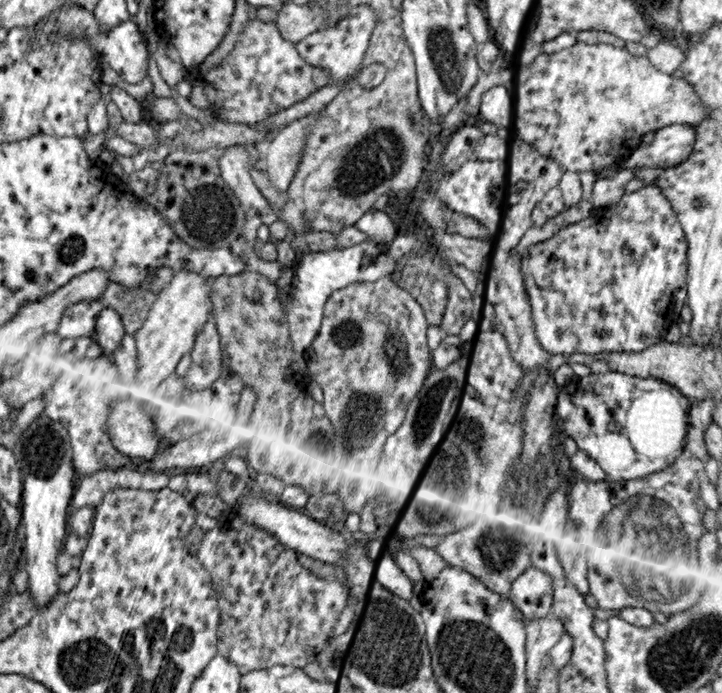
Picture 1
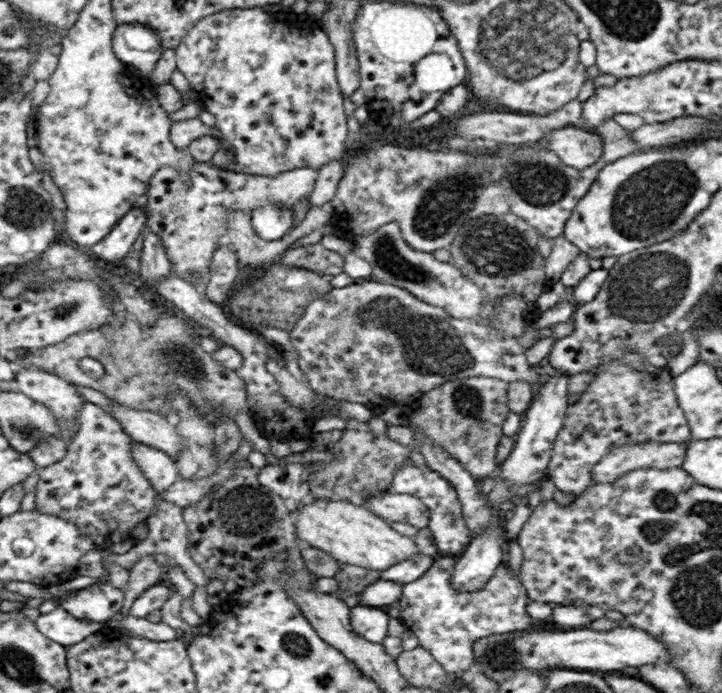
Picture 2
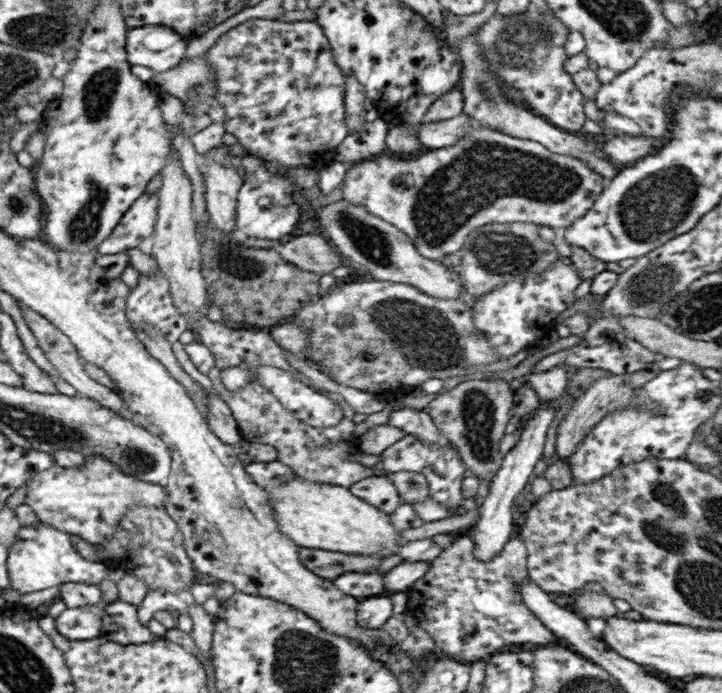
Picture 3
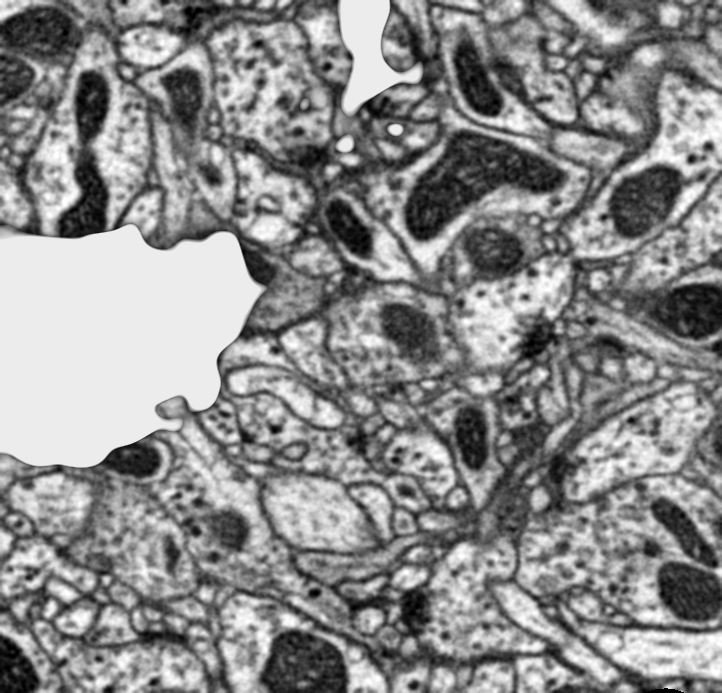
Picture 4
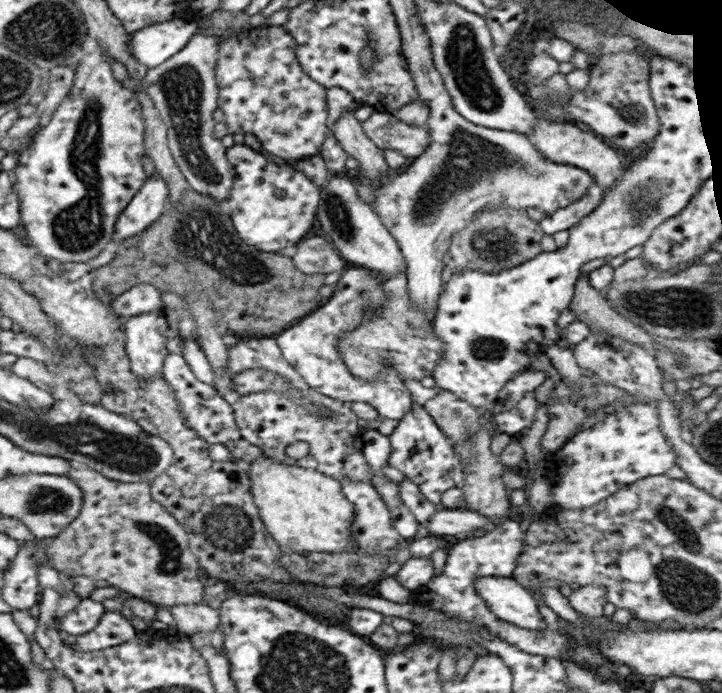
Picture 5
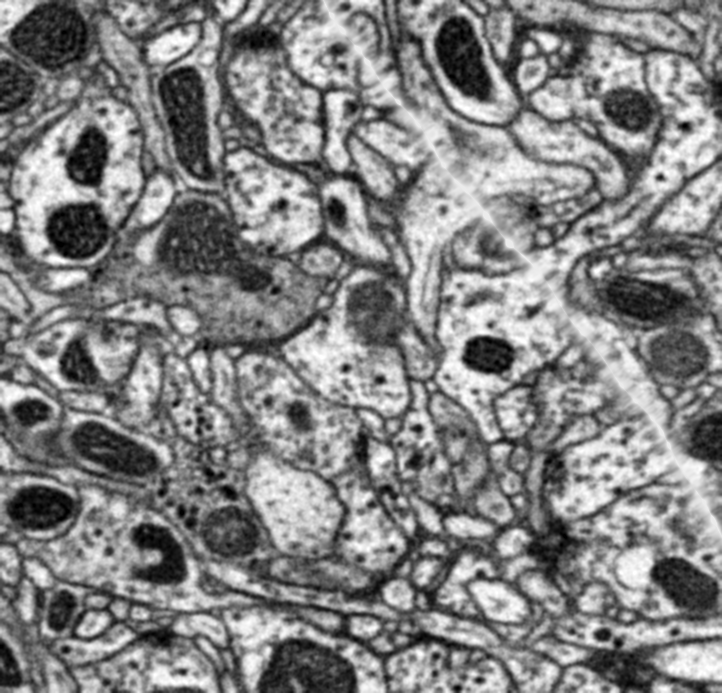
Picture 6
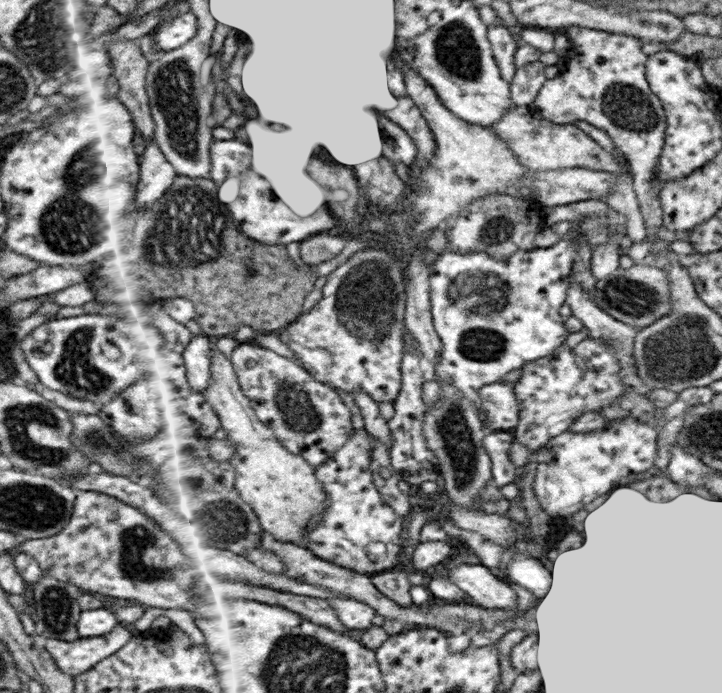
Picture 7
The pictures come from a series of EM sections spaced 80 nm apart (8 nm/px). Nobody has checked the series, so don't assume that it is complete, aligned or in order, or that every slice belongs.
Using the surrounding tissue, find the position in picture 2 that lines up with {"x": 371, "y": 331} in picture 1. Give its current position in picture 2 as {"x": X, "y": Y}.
{"x": 348, "y": 345}

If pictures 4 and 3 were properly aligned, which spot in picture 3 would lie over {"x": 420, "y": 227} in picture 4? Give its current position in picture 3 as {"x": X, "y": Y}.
{"x": 427, "y": 228}

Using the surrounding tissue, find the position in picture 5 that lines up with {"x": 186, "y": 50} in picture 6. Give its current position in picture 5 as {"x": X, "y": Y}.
{"x": 182, "y": 45}

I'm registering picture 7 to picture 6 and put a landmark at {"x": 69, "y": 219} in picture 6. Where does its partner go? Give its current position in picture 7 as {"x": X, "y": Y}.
{"x": 66, "y": 219}

